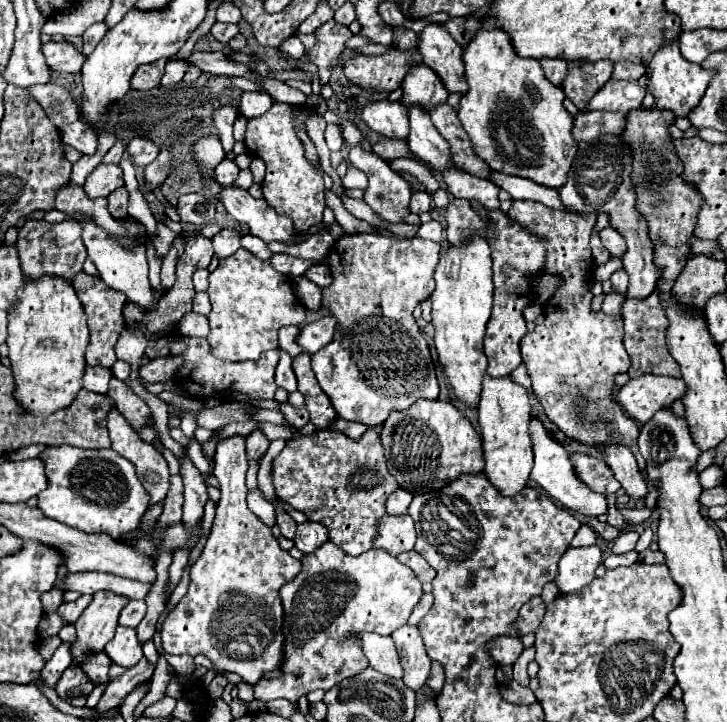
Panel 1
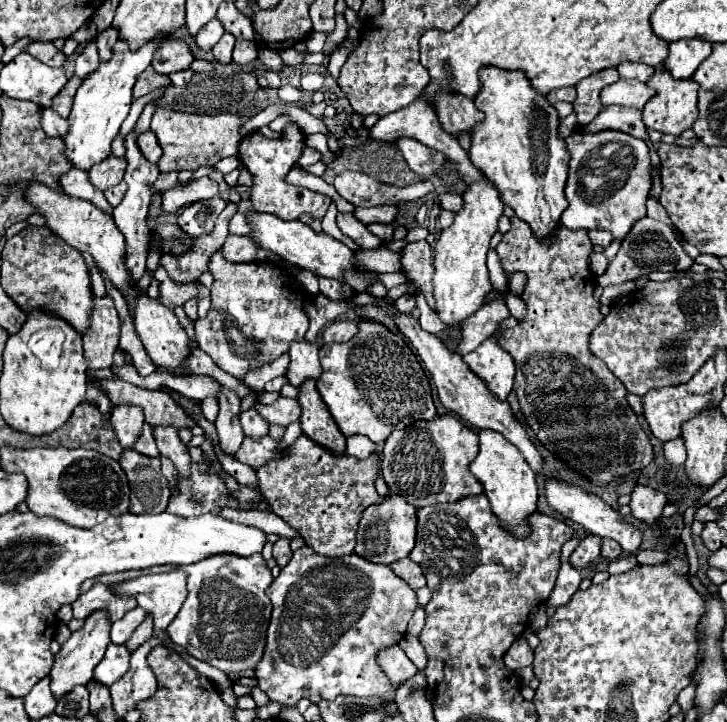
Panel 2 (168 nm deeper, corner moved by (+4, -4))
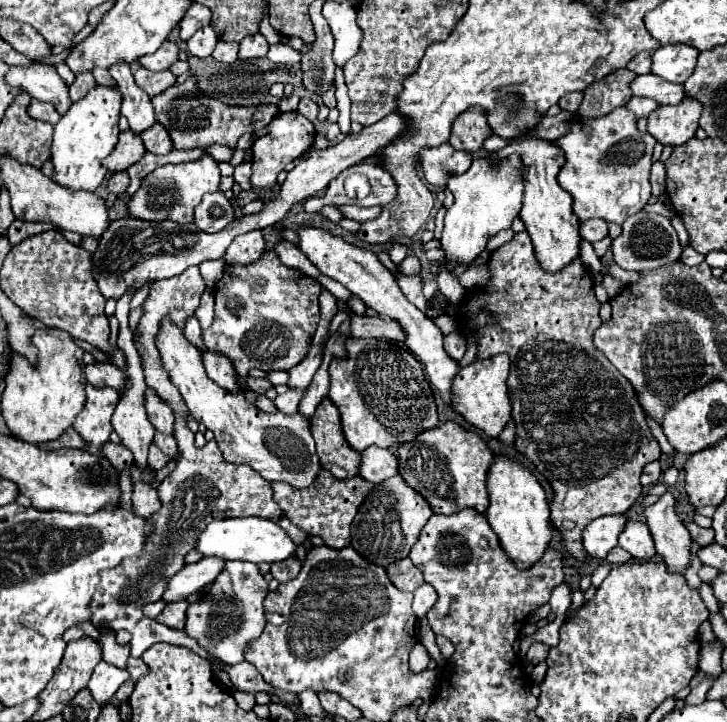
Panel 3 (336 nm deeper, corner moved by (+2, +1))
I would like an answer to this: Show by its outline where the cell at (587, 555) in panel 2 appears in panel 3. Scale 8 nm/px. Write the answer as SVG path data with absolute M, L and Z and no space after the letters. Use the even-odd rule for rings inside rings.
M604 515L594 519L592 523L586 525L582 533L582 543L584 549L598 559L607 557L608 551L616 545L616 539L620 531L624 529L624 523L628 519L624 515Z

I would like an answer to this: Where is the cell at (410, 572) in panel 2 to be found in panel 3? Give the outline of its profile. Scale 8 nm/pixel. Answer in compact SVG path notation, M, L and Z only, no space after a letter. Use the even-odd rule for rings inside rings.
M400 559L392 565L386 567L390 581L400 589L400 591L414 591L424 583L424 575L418 571L418 567L414 567L414 563L410 563L410 559Z

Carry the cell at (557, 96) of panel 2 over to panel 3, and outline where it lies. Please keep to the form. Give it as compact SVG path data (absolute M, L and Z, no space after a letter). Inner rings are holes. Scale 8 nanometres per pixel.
M582 91L566 93L558 103L560 103L560 107L562 107L562 109L566 109L566 111L574 113L574 111L578 111L578 107L580 107L580 103L582 103Z

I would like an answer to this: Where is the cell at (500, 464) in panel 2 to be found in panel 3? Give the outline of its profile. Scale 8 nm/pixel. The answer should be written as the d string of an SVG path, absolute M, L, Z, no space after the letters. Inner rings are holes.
M494 455L488 469L488 493L490 505L486 509L486 519L490 527L498 535L508 557L514 559L520 569L528 569L542 557L552 539L550 507L542 485L522 461L510 455Z

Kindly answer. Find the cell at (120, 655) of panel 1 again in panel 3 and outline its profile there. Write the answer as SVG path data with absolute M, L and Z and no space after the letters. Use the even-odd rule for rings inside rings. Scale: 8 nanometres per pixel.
M100 661L92 673L92 679L88 683L88 689L92 693L92 697L96 699L98 705L104 705L106 701L110 701L114 697L114 693L118 691L118 687L128 681L128 671L114 667L106 661Z

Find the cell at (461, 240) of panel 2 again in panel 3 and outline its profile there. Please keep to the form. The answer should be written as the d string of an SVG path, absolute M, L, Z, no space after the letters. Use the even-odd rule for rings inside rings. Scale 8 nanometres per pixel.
M510 155L498 161L494 167L490 167L492 161L488 157L474 159L472 167L456 177L448 179L448 189L454 195L454 205L446 211L444 217L444 229L442 229L442 251L446 253L446 259L468 267L474 263L474 259L486 249L492 235L496 235L502 229L508 229L512 225L512 219L518 215L522 207L522 161L518 155Z

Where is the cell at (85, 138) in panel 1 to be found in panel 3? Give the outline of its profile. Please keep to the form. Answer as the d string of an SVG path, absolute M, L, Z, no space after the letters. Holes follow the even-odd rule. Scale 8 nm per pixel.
M32 99L30 107L28 107L28 113L30 113L34 119L38 119L38 121L48 121L48 123L52 123L52 125L56 125L58 119L62 117L62 115L58 115L58 111L56 111L54 105L42 103L42 101L36 101L36 99Z

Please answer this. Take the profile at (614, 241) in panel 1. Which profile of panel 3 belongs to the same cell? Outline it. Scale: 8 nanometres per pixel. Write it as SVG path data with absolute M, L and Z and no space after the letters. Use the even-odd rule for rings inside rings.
M590 219L590 221L586 221L586 223L580 225L580 235L584 239L588 239L590 243L600 241L600 239L608 237L608 225L602 219Z

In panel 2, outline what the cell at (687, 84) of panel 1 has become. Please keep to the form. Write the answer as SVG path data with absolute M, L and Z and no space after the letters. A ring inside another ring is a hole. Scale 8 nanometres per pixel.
M656 68L656 76L652 76L652 82L648 82L650 88L656 88L656 96L644 106L644 124L650 130L658 130L662 134L680 136L684 130L692 128L692 124L698 118L698 106L696 106L696 82L692 80L672 80L668 72L662 68Z

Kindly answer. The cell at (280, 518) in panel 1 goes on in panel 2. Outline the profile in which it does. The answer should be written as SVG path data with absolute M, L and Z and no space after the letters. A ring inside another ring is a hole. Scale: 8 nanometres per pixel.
M280 538L276 544L274 544L274 560L276 560L276 564L280 566L280 568L284 568L288 562L290 562L290 558L292 558L292 550L290 550L290 540L288 538Z

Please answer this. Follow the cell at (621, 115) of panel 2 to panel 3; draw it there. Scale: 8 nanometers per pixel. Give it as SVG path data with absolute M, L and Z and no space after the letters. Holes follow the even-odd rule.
M632 97L632 99L626 103L626 109L632 111L638 119L648 117L656 107L658 107L658 103L654 103L652 99L646 99L646 97Z

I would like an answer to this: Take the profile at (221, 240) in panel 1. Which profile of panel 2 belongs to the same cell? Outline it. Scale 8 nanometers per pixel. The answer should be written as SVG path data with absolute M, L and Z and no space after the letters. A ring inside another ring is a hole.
M228 236L222 246L224 258L228 262L256 262L258 244L250 236Z

